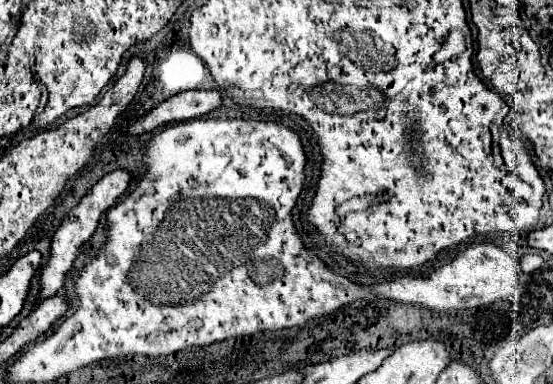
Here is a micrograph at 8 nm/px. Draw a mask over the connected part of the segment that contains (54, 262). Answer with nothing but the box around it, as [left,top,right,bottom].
[40,169,134,299]

